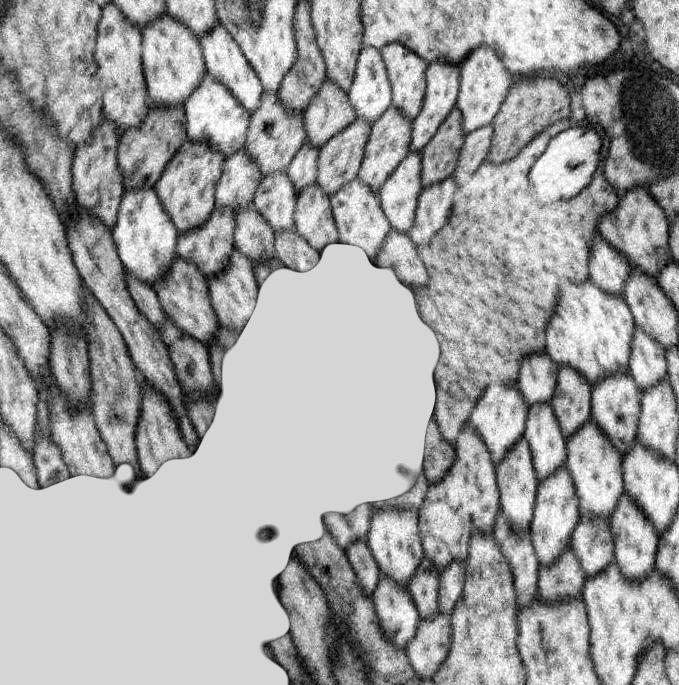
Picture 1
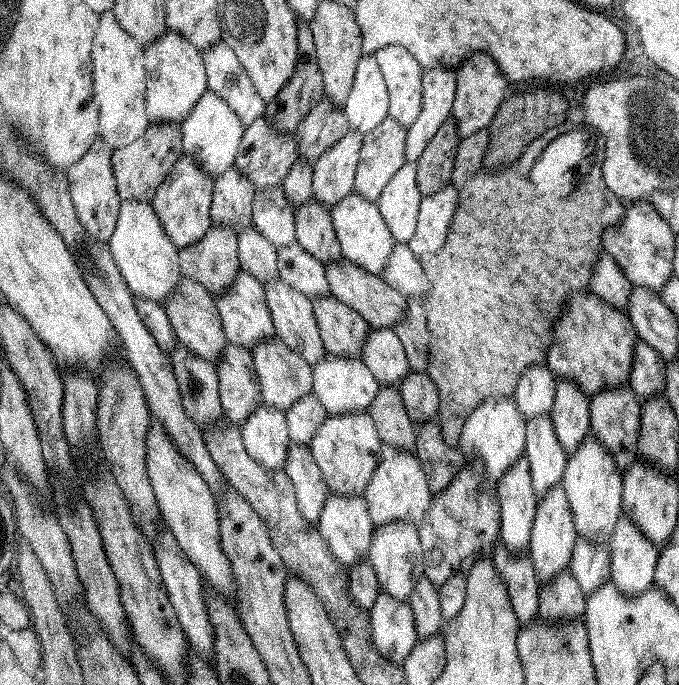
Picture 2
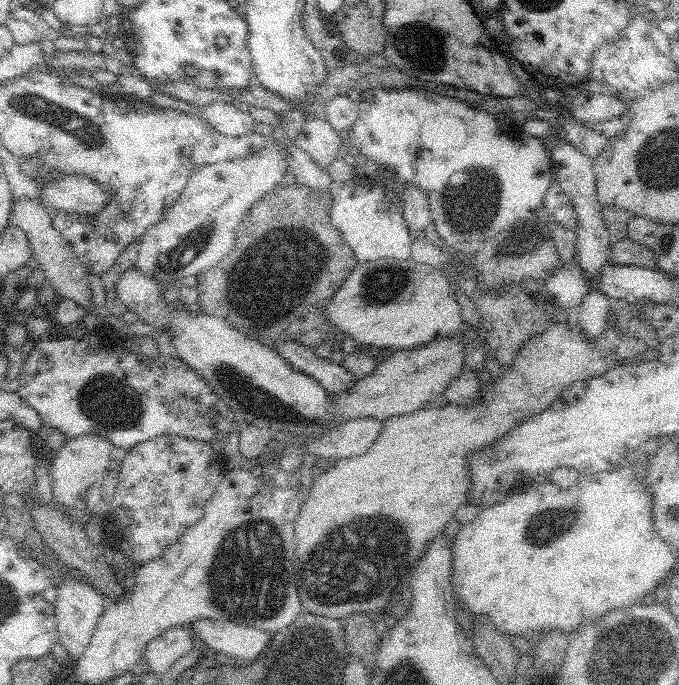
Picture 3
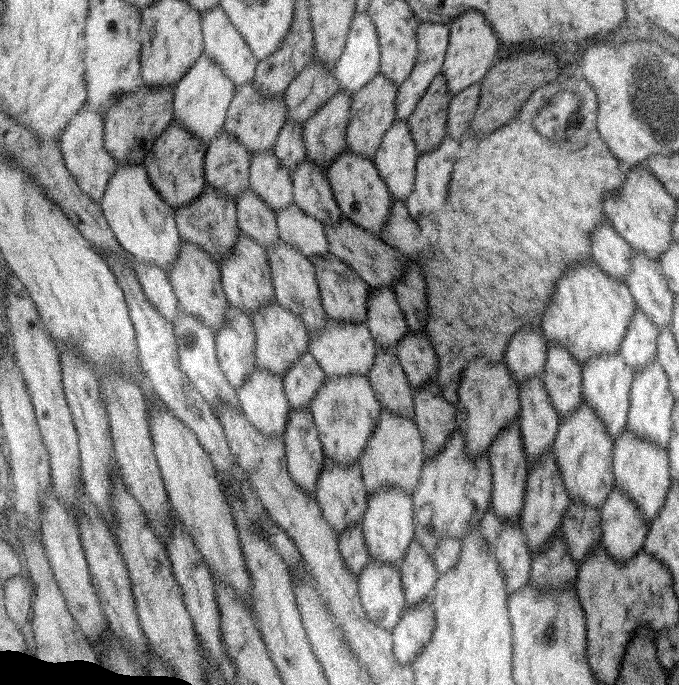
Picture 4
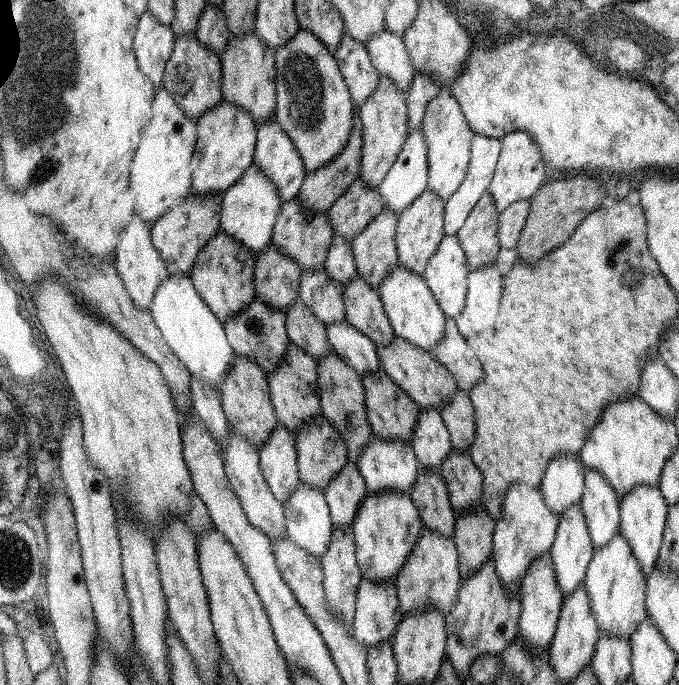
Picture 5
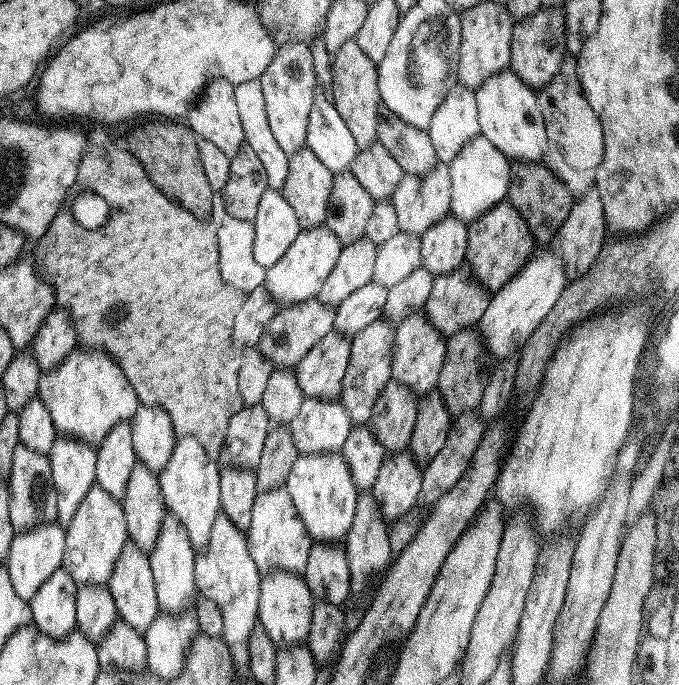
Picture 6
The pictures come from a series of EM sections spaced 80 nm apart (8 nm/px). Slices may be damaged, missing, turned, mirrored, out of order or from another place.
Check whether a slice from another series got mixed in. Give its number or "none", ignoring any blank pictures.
3

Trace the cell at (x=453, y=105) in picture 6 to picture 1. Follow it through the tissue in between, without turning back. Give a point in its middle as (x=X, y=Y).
(x=226, y=61)

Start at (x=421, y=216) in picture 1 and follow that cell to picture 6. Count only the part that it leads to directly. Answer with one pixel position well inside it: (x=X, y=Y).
(x=235, y=238)

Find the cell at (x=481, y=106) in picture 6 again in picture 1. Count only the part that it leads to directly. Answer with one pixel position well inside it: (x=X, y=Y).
(x=174, y=55)

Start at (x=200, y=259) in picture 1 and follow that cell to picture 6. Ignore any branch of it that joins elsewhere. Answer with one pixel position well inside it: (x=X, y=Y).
(x=455, y=302)

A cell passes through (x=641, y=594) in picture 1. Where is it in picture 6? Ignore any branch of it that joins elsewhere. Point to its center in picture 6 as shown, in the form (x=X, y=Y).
(x=49, y=679)

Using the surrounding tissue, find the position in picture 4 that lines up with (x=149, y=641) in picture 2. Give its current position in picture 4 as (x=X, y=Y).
(x=141, y=588)

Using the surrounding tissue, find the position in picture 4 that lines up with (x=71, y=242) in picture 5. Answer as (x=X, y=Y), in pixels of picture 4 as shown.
(x=20, y=151)

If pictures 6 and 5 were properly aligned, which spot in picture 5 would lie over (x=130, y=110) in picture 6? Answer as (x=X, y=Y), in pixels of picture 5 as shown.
(x=598, y=175)

